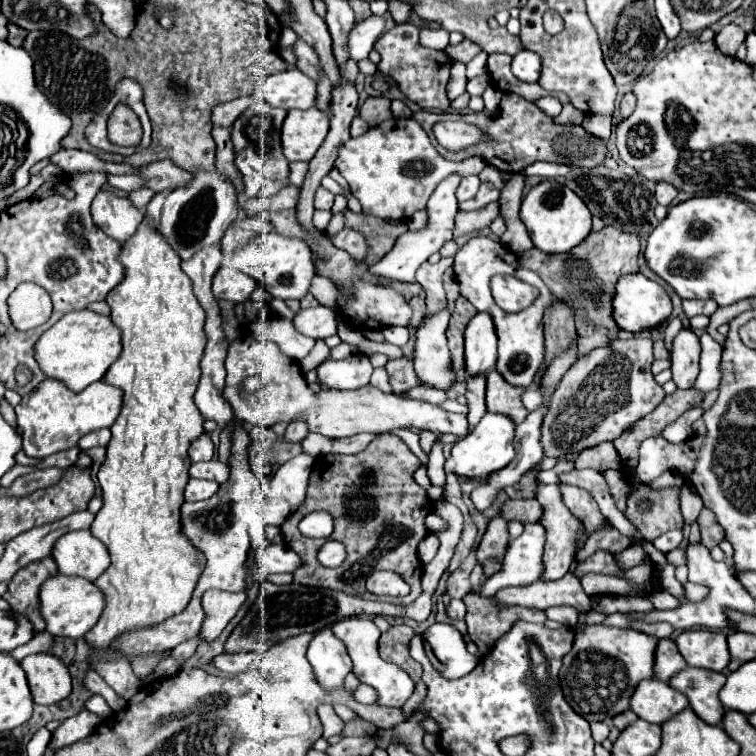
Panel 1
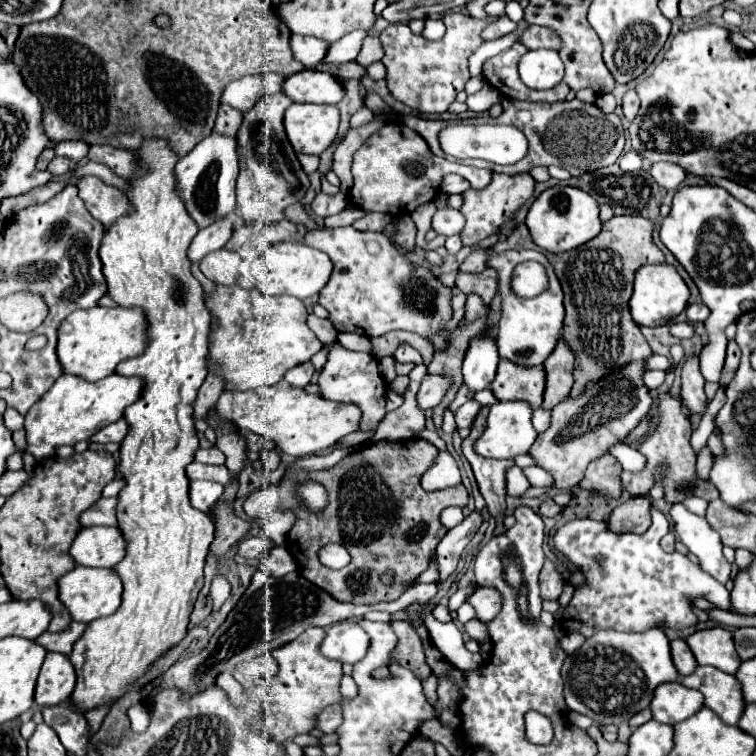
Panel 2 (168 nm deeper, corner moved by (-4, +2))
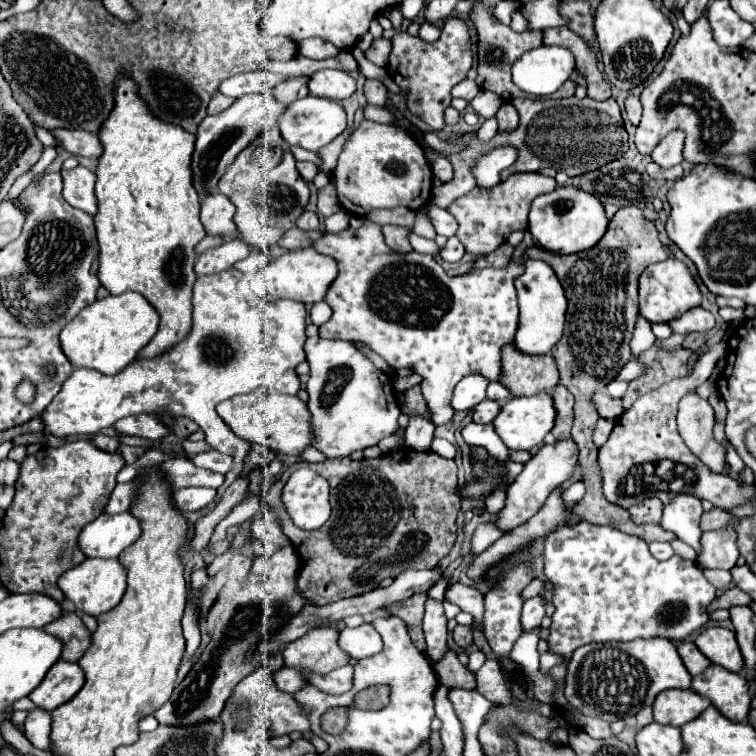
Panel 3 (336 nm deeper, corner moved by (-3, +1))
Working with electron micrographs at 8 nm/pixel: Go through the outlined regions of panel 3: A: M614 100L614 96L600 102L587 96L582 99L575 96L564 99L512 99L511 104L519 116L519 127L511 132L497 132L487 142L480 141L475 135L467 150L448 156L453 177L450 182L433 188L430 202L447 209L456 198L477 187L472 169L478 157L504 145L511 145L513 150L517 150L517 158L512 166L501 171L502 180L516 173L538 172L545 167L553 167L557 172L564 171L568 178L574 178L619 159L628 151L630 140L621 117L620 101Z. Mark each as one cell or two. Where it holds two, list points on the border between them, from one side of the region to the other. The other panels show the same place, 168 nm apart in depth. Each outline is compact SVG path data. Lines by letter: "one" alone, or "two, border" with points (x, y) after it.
A: one

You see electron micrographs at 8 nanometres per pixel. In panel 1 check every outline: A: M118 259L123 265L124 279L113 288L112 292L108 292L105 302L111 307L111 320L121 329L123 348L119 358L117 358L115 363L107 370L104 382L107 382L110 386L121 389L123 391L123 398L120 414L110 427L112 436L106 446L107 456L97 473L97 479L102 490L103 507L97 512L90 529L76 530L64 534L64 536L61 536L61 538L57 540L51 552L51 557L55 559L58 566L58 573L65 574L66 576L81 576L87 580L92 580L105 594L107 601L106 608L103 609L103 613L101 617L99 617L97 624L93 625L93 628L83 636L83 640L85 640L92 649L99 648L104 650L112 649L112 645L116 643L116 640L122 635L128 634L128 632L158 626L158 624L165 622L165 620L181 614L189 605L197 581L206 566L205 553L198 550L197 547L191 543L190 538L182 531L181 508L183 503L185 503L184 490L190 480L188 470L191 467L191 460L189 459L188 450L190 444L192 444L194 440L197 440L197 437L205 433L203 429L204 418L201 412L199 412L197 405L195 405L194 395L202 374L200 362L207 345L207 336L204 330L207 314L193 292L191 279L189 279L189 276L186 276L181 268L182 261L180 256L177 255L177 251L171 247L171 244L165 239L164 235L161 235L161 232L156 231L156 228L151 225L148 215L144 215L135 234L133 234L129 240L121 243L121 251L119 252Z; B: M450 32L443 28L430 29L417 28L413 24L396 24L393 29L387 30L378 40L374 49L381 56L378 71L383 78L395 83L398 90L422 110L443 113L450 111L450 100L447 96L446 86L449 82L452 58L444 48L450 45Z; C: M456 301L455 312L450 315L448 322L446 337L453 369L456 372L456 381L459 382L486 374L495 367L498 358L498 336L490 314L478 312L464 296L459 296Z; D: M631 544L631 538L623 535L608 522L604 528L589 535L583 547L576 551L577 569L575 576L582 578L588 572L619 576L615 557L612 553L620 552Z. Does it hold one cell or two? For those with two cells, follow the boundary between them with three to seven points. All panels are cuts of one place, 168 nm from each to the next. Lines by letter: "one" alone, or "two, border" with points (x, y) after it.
A: two, border (90, 529), (105, 544), (109, 554), (109, 565), (94, 581)
B: two, border (420, 29), (419, 41), (423, 45), (443, 50)
C: two, border (478, 312), (468, 322), (463, 332), (463, 366), (466, 378)
D: two, border (611, 553), (606, 550), (598, 550), (578, 562)

